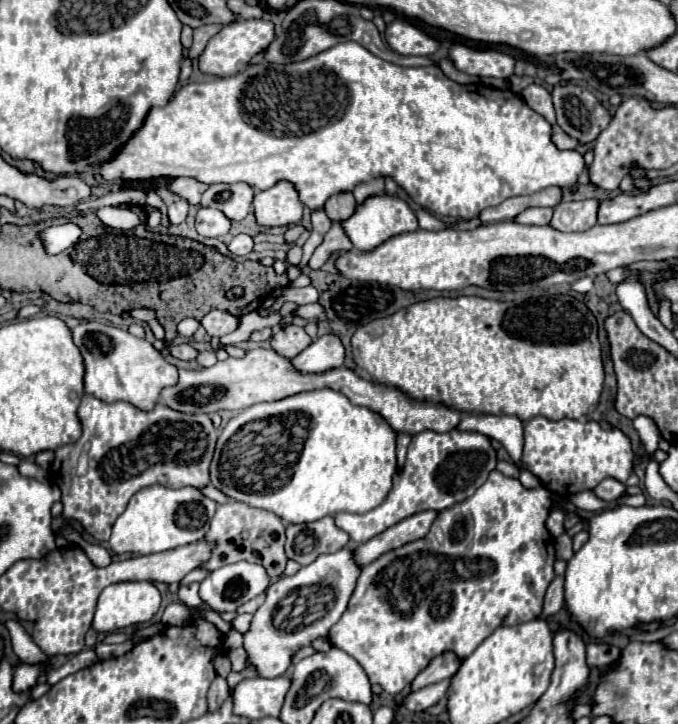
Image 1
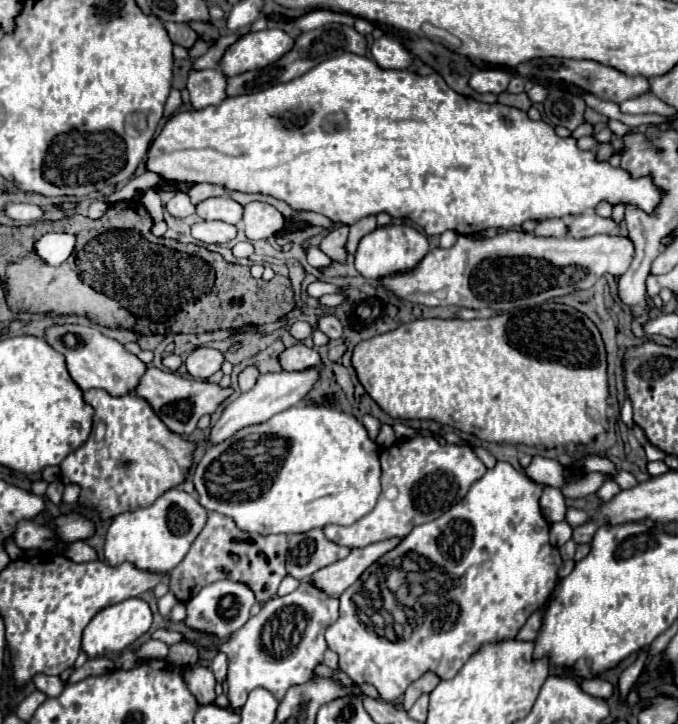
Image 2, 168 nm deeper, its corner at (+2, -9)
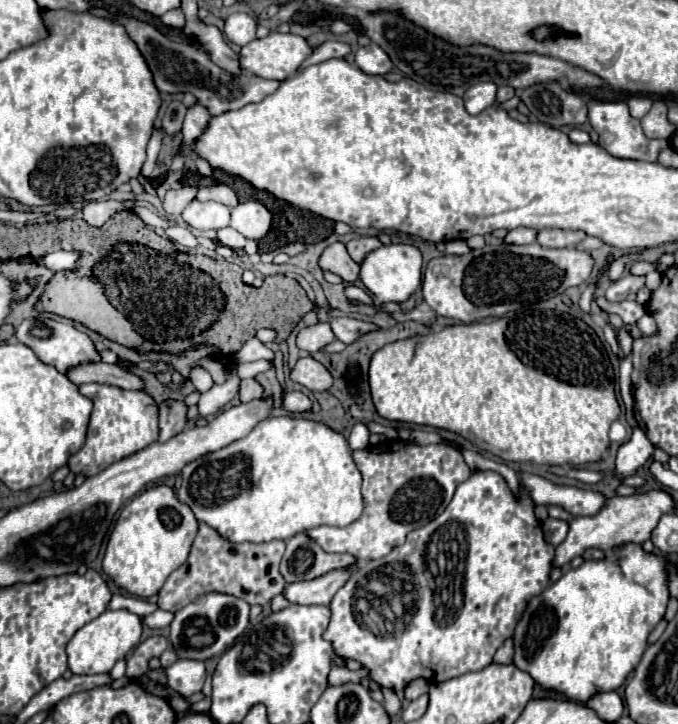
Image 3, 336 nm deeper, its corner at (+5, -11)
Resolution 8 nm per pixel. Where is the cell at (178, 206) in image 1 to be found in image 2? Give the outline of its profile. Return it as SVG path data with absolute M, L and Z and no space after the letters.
M177 192L165 206L165 210L173 216L173 218L185 218L191 216L195 212L195 206L189 202L189 196L183 192Z

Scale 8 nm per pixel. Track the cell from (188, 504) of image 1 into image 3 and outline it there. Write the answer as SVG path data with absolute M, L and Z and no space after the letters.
M152 486L134 496L120 512L120 518L108 538L102 568L108 578L126 592L150 598L158 594L164 580L186 562L198 532L198 520L168 486Z

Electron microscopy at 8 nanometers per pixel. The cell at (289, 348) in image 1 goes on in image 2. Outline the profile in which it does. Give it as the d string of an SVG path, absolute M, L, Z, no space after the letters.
M297 342L279 354L279 364L283 370L291 372L291 370L305 370L311 366L319 366L321 358L315 348L309 348L303 342Z

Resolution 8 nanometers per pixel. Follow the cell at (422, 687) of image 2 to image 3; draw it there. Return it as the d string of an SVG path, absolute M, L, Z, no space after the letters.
M422 678L412 680L412 682L406 686L406 700L416 700L418 696L426 694L428 688L430 688L430 684L428 684L426 680L422 680Z

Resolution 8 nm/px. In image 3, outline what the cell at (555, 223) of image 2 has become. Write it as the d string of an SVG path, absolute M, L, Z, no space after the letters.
M514 228L504 236L504 244L532 244L536 240L536 230Z

